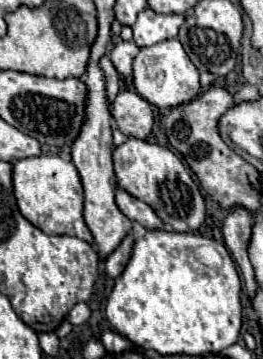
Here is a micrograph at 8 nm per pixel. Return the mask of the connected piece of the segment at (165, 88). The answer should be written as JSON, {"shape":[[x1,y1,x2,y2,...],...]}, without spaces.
{"shape":[[177,39,161,41,139,51,139,55,133,59,133,87,143,99,147,99,155,107,179,107,185,101,197,97,201,89,199,71,189,61,183,45]]}

